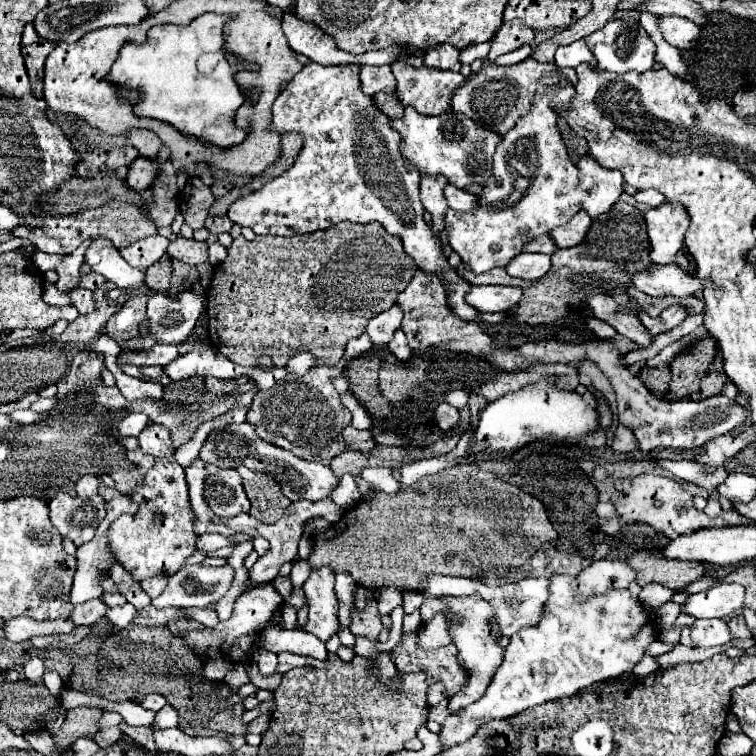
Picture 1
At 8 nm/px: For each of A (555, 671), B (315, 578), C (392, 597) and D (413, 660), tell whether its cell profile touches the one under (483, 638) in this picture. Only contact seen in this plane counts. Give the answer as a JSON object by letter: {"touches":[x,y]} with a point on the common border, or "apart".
{"A":{"touches":[487,687]},"B":"apart","C":"apart","D":{"touches":[463,666]}}

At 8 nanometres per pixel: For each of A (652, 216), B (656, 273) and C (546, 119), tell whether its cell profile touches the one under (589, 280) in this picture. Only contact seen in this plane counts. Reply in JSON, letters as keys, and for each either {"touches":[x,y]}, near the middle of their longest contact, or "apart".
{"A":{"touches":[648,238]},"B":{"touches":[651,295]},"C":{"touches":[481,273]}}

